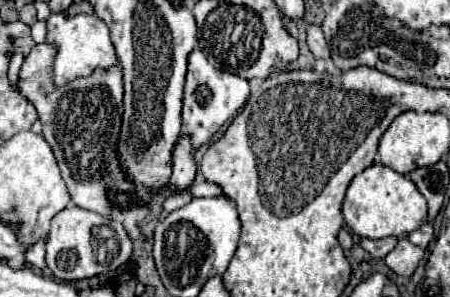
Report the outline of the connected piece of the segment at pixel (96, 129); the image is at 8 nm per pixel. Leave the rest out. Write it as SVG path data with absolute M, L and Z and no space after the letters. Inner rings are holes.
M53 43L35 45L19 69L19 91L33 103L39 115L43 125L41 135L55 153L73 203L81 209L117 219L125 225L129 237L135 239L139 237L139 223L147 217L149 207L129 207L129 211L121 211L121 207L109 203L109 191L129 191L129 179L125 179L117 155L117 135L121 131L123 111L121 65L115 63L109 69L99 67L89 77L73 79L73 83L65 87L55 87L51 71L55 55L57 47L53 47Z

